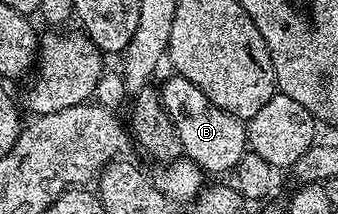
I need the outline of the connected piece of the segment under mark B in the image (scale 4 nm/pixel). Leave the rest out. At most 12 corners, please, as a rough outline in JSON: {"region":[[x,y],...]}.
{"region":[[170,75],[164,111],[185,160],[233,174],[248,151],[247,122],[196,83]]}

